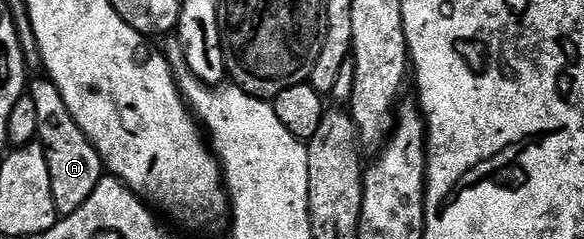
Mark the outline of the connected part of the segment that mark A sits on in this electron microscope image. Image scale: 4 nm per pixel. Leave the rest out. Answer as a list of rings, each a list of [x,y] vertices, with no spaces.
[[[46,77],[30,84],[29,93],[33,97],[33,105],[37,105],[37,142],[43,148],[49,165],[49,181],[53,185],[53,201],[55,210],[60,216],[72,215],[97,189],[99,182],[105,177],[105,168],[97,149],[85,137],[81,125],[73,121],[73,113],[69,113],[69,105],[65,105],[65,97],[57,89],[57,85]]]

